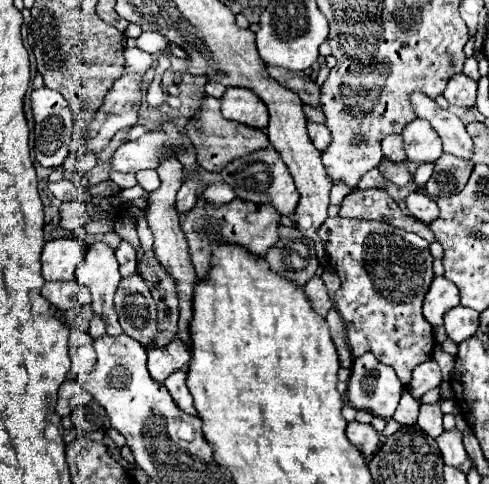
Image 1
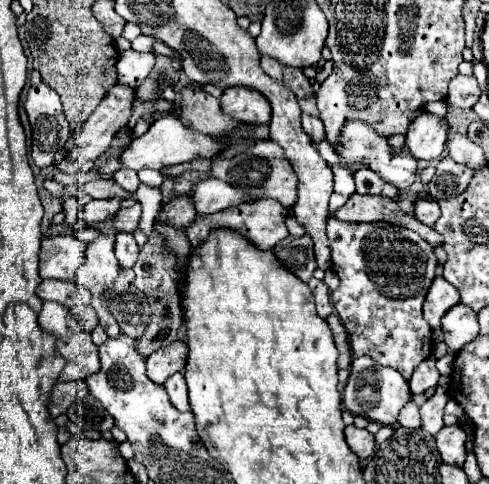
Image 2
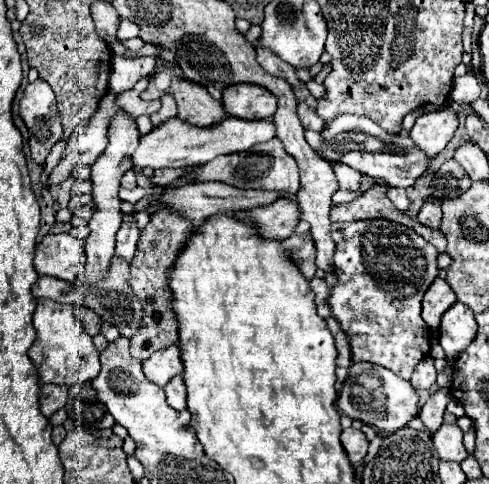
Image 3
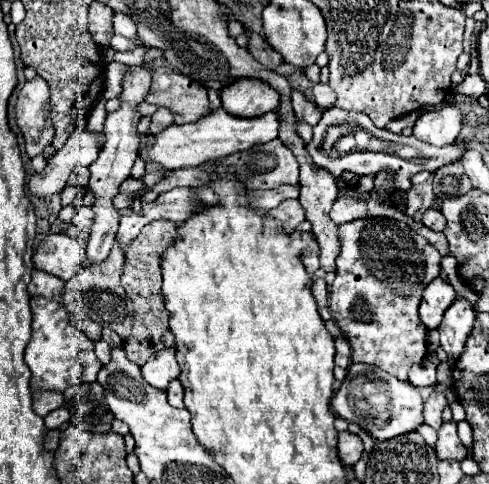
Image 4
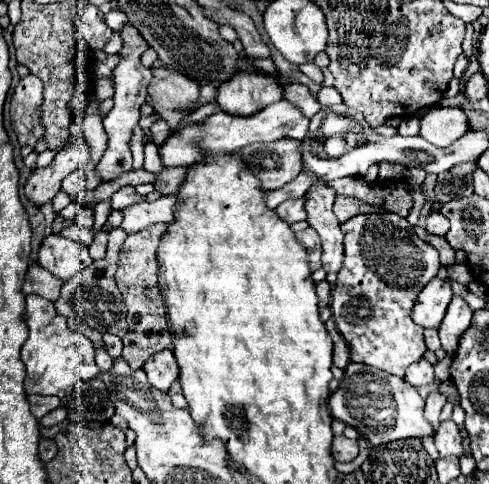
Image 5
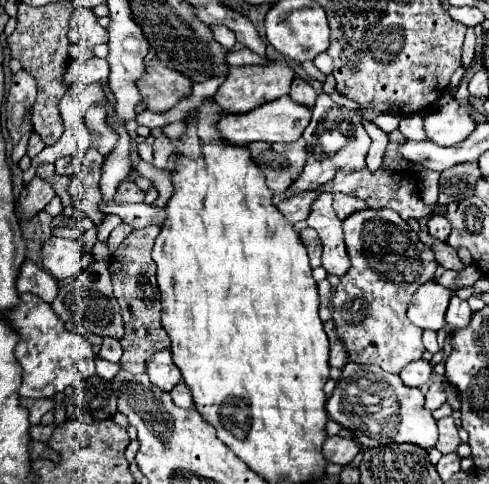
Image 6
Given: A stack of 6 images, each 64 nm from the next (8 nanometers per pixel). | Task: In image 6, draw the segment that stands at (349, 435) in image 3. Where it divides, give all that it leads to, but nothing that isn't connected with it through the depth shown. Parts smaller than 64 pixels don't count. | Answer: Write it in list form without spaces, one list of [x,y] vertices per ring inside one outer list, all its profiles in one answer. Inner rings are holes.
[[[328,436],[324,444],[324,456],[334,464],[350,464],[354,456],[360,452],[356,440],[348,440],[342,436]]]

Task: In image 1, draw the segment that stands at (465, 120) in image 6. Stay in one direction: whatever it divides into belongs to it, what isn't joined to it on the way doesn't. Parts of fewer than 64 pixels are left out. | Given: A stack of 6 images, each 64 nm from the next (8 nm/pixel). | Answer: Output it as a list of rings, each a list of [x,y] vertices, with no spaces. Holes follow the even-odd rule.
[[[416,118],[410,124],[406,124],[402,130],[402,140],[406,158],[410,162],[436,162],[442,156],[442,140],[440,136],[436,136],[428,120]]]

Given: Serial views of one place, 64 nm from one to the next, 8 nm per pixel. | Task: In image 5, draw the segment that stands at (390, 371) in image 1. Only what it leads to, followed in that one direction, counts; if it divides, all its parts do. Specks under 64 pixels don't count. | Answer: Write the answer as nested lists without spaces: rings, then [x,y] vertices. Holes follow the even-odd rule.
[[[348,364],[346,374],[338,390],[328,400],[330,414],[348,426],[354,426],[370,446],[386,444],[400,438],[424,438],[434,434],[434,428],[424,418],[424,400],[414,386],[406,380],[392,376],[384,370],[370,368],[366,364]]]

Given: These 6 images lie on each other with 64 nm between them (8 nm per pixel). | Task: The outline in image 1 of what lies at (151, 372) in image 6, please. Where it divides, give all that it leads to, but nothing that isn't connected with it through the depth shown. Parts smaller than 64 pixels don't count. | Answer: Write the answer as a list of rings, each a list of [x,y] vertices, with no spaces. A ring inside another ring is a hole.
[[[174,338],[162,348],[148,350],[148,372],[156,382],[164,382],[170,376],[170,372],[186,368],[188,362],[190,350],[180,338]]]

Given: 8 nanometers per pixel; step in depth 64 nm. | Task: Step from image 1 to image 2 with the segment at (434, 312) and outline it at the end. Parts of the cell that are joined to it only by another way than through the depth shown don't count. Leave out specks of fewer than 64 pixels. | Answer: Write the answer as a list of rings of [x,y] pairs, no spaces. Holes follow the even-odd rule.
[[[436,276],[424,300],[424,320],[432,328],[440,328],[440,318],[456,304],[460,304],[460,294],[456,288],[452,288],[452,284],[442,276]]]

